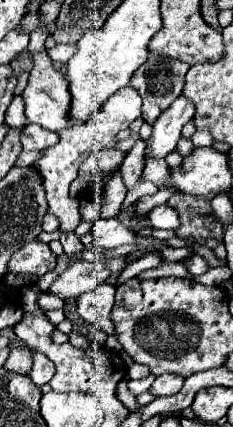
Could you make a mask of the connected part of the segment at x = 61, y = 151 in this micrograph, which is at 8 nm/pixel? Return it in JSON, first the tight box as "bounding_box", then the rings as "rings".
{"bounding_box":[32,86,142,232],"rings":[[[126,86],[122,90],[118,90],[88,122],[82,124],[74,124],[72,128],[66,128],[66,132],[60,132],[60,142],[48,150],[42,152],[42,156],[32,162],[32,168],[42,176],[42,186],[46,190],[46,200],[48,206],[52,208],[52,214],[60,220],[61,232],[74,232],[76,226],[80,224],[82,216],[80,216],[80,200],[78,198],[70,198],[68,194],[68,186],[70,182],[76,178],[78,174],[78,166],[96,150],[108,148],[114,144],[116,134],[120,130],[126,130],[138,116],[140,116],[140,108],[142,108],[142,98],[140,94]]]}

